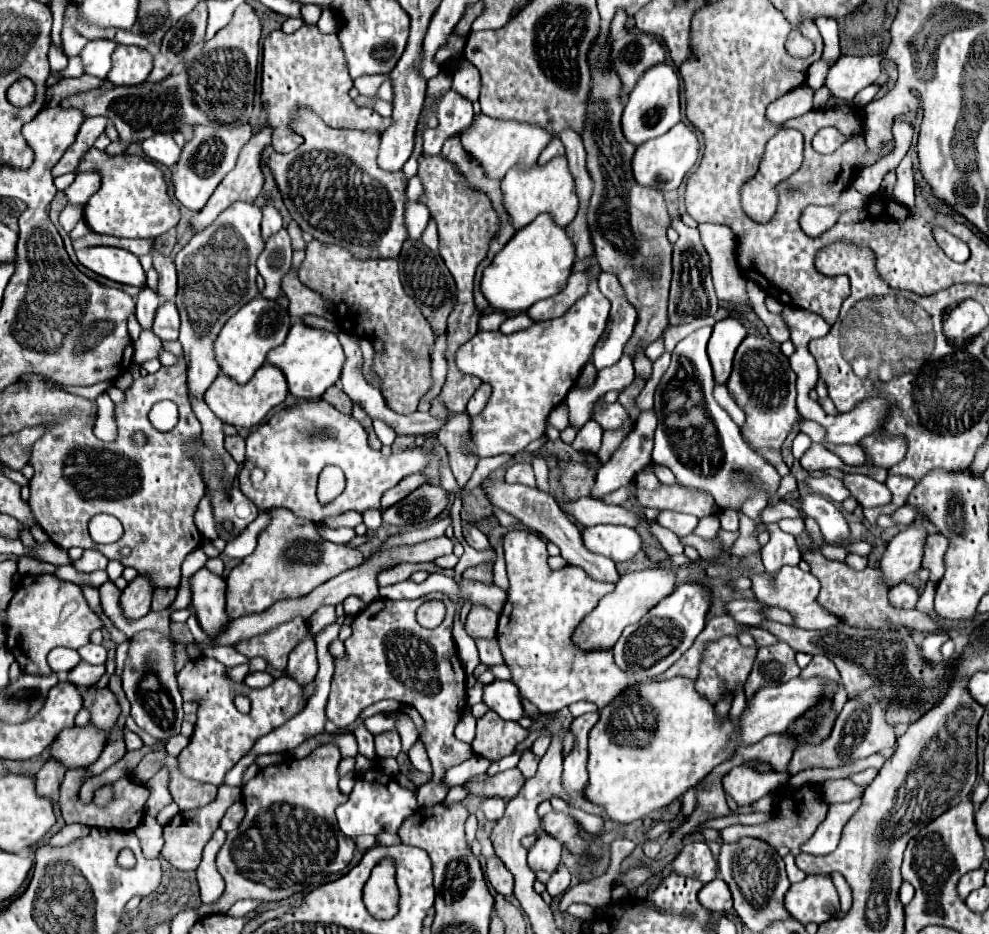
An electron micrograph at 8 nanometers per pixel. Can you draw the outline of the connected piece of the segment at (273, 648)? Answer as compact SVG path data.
M295 617L263 635L255 635L243 643L235 643L235 649L247 659L263 657L273 669L283 671L287 665L287 655L295 649L295 643L299 643L299 639L303 639L303 635L307 633L307 621L303 617Z

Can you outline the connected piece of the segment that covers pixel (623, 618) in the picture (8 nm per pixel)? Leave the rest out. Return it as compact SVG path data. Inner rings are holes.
M647 569L647 571L635 571L627 573L619 579L615 585L615 591L605 595L599 605L579 623L579 627L573 631L573 645L579 651L605 651L613 649L623 629L631 623L637 623L655 603L659 603L663 597L667 597L675 587L675 575L665 569Z

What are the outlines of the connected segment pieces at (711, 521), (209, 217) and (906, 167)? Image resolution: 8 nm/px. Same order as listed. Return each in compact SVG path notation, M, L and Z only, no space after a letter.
M713 515L713 517L705 517L699 521L695 535L703 537L703 539L713 539L717 535L717 531L719 531L719 517Z
M265 127L261 133L257 133L255 137L251 137L251 139L245 143L243 151L239 153L237 165L225 175L223 183L219 183L217 191L211 195L211 199L207 201L207 205L203 207L203 211L195 213L195 215L189 219L189 227L193 229L193 233L201 233L203 229L207 229L207 227L215 221L215 217L217 217L223 209L227 209L231 203L235 203L235 201L251 203L251 201L255 201L255 199L259 197L261 187L263 187L263 173L261 173L261 167L259 167L259 159L261 159L263 147L269 145L269 143L271 143L271 129L269 129L269 127Z
M909 153L897 165L895 173L897 173L897 183L895 183L895 191L893 191L895 201L899 201L901 205L905 205L909 209L915 209L915 195L913 195L915 181L913 181L913 163L911 163Z

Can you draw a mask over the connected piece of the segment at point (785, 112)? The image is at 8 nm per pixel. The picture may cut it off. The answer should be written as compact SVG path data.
M797 87L793 91L789 91L787 95L779 97L777 101L773 101L767 107L767 113L765 113L767 121L771 121L775 125L781 125L787 119L793 119L793 117L799 117L799 115L811 111L813 93L815 91L811 87Z

